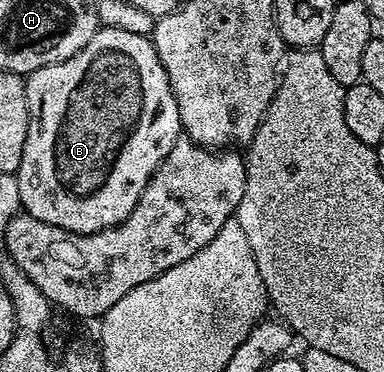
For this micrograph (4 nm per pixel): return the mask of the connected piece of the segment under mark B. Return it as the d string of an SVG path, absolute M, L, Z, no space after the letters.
M100 27L96 31L96 35L92 35L92 39L88 39L88 47L84 47L76 55L72 55L72 59L68 59L64 63L56 63L55 65L40 67L36 71L32 71L26 77L26 94L28 95L28 115L30 116L28 119L28 139L24 139L24 155L20 159L20 167L17 172L18 182L20 183L22 209L44 223L52 223L52 227L64 227L64 231L72 231L73 233L99 233L102 229L110 229L114 225L119 225L121 221L126 219L128 215L132 213L132 207L136 207L140 195L144 195L144 187L148 187L148 183L152 179L156 167L160 167L160 163L164 163L168 151L172 151L172 147L178 142L179 136L183 132L180 111L178 110L178 104L176 103L176 95L172 91L170 80L164 71L164 63L160 61L160 55L154 46L153 40L144 35L136 35L136 31L120 31L120 27Z

